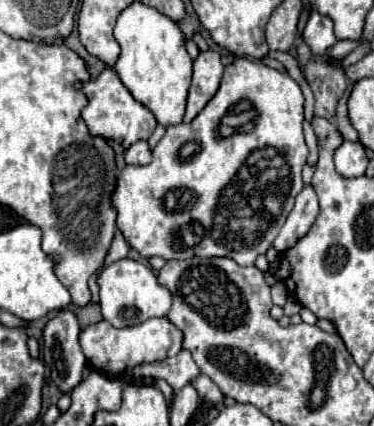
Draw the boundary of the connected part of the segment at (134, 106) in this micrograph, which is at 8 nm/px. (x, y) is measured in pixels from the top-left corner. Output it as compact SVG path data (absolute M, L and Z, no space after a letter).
M104 69L98 77L92 77L88 81L76 81L76 89L82 91L88 99L88 105L82 109L82 119L90 129L92 137L118 141L124 149L128 149L132 143L140 139L148 141L148 137L154 133L156 129L154 115L130 95L130 91L124 87L114 69Z

